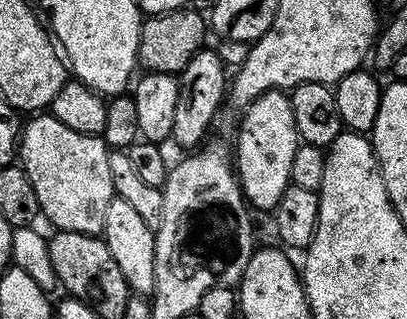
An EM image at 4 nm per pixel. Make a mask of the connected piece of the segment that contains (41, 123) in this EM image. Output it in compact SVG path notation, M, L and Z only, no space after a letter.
M49 114L27 120L30 121L25 121L20 132L20 163L28 178L32 178L41 215L64 232L89 236L105 233L108 206L116 198L112 169L108 166L111 149L106 141L101 136L76 134L76 130L68 130L64 122Z

